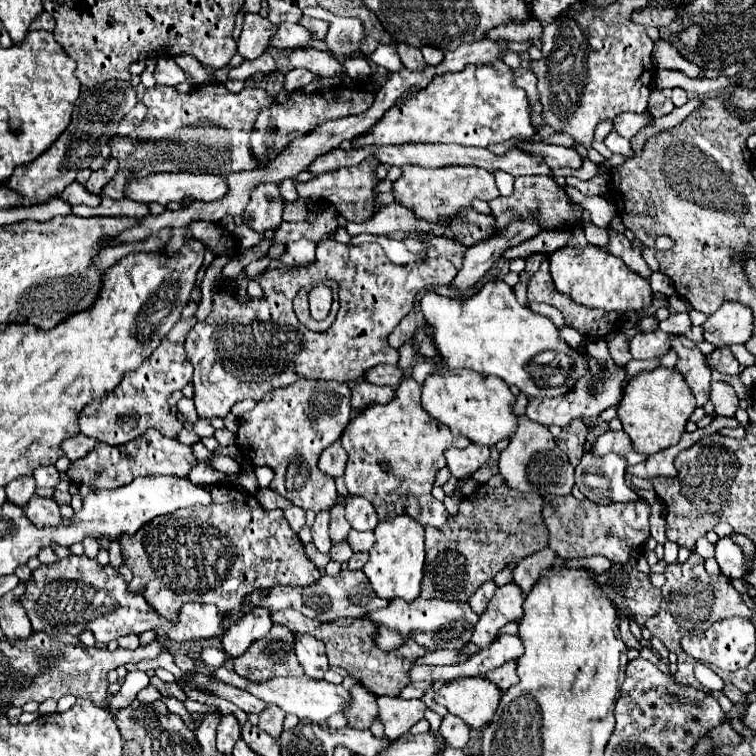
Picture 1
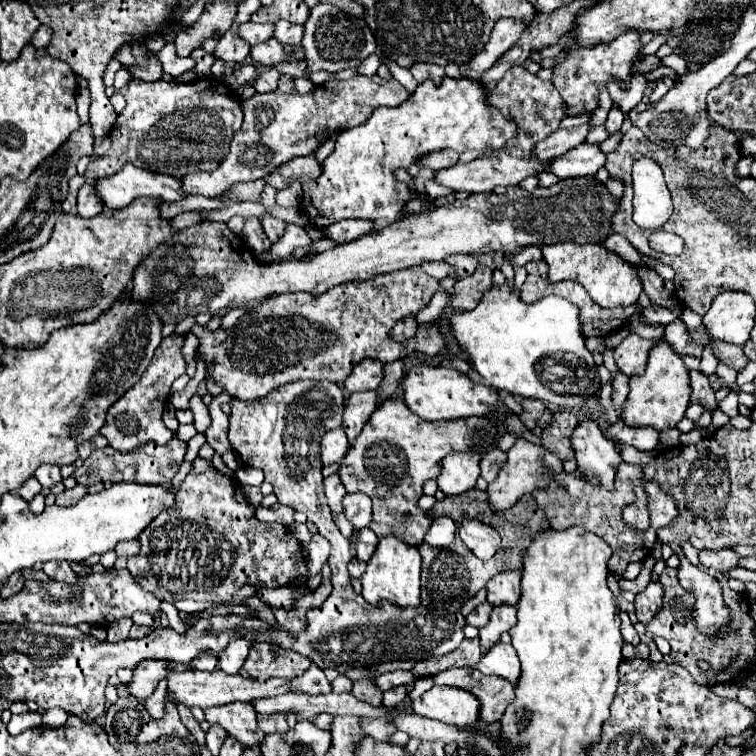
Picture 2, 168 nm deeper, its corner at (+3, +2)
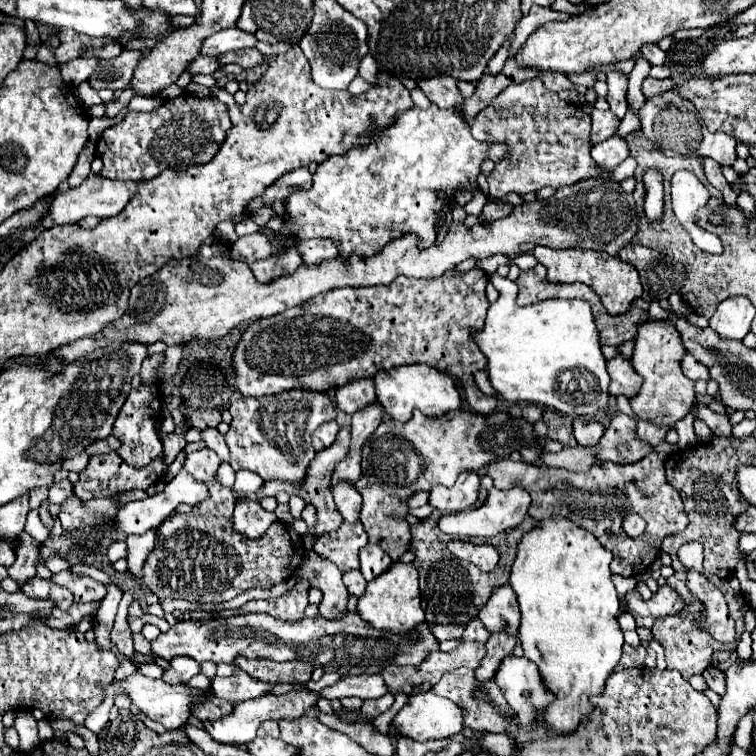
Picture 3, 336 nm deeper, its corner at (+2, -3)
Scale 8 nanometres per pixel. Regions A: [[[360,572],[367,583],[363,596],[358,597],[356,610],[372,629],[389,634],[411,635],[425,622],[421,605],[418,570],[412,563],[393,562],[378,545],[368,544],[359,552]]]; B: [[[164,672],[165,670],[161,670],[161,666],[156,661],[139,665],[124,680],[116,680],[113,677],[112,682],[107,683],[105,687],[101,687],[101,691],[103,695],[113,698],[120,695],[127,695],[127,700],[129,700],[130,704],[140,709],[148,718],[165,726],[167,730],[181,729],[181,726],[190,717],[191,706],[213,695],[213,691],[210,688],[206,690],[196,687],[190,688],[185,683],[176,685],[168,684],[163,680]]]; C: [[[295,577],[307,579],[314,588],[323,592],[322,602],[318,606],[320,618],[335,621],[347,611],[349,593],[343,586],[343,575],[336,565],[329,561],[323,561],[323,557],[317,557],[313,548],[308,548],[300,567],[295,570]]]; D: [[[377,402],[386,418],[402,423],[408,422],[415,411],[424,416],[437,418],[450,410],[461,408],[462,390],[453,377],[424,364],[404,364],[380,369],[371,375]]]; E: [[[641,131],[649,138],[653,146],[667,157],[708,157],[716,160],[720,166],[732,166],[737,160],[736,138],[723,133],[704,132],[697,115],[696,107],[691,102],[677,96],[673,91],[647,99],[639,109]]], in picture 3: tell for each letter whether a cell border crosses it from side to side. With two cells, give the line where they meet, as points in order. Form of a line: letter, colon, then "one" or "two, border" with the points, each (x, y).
A: two, border (393, 562), (389, 568), (367, 583)
B: two, border (139, 667), (145, 675), (162, 679)
C: one
D: one
E: one

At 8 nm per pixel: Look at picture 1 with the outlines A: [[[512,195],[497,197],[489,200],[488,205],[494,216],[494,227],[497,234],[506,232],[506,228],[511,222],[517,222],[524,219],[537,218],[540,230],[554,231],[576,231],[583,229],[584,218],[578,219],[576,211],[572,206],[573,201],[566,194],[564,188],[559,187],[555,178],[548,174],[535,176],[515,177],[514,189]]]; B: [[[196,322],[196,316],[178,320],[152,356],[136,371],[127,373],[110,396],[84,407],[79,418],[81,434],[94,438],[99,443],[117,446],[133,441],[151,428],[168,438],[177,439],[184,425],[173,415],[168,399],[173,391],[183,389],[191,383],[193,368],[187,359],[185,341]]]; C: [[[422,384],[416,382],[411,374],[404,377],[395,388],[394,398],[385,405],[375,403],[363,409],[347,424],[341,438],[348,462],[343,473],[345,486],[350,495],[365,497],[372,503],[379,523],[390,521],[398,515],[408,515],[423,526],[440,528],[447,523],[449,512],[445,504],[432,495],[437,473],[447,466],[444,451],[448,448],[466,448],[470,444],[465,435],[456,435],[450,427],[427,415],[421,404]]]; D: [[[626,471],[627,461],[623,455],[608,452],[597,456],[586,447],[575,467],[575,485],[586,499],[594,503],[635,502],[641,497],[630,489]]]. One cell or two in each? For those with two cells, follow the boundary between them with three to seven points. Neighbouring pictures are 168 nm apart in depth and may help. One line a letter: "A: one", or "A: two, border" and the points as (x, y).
A: one
B: one
C: one
D: one

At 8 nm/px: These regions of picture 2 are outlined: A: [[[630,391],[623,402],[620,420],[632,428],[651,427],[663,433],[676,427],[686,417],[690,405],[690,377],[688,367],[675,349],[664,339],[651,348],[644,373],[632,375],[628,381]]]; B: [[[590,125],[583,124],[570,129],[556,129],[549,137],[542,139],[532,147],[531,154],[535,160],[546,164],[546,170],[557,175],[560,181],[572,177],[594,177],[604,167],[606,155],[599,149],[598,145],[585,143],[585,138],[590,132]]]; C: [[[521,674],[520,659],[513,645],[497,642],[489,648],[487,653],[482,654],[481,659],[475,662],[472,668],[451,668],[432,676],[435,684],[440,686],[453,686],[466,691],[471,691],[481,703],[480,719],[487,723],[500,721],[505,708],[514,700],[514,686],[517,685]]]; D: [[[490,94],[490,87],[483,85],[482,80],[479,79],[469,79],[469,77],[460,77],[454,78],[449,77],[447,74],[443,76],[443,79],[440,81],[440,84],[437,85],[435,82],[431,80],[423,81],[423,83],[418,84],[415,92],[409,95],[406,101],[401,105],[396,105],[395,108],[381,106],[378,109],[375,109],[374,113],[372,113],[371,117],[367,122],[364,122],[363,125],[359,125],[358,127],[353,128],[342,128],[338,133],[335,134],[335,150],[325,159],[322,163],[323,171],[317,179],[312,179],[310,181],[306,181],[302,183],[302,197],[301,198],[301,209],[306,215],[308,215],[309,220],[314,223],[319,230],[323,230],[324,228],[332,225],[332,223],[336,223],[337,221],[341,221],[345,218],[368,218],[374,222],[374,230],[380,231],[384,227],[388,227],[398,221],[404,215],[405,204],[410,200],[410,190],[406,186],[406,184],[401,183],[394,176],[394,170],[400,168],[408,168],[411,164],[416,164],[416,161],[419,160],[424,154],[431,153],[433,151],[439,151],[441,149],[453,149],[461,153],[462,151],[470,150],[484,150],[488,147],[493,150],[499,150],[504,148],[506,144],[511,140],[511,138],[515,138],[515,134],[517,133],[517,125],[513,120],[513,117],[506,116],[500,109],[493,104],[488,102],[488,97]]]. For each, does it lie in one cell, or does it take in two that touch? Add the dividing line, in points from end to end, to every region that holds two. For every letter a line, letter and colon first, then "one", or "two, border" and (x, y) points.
A: one
B: two, border (584, 142), (567, 150), (560, 156), (551, 158), (545, 163)
C: two, border (471, 668), (483, 674), (502, 676), (513, 686)
D: one

